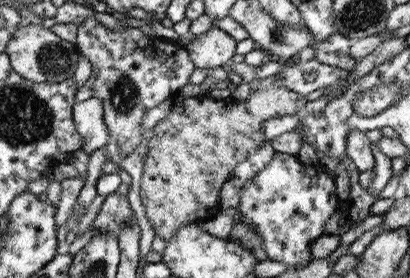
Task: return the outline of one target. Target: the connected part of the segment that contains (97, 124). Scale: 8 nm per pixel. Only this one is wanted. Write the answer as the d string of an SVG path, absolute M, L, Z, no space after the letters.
M91 96L72 107L75 131L83 137L83 150L89 155L94 149L103 148L109 141L107 128L102 119L102 103L98 97Z

